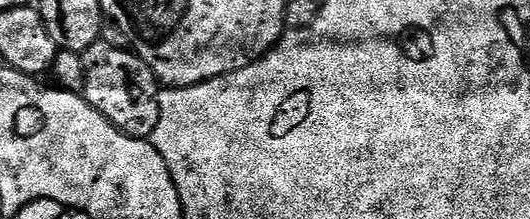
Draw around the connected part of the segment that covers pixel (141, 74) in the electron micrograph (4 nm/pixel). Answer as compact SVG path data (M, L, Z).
M99 40L83 55L85 63L85 91L87 104L95 107L113 126L129 137L152 138L155 123L159 123L159 95L157 76L145 60L132 51L119 51L106 41Z

